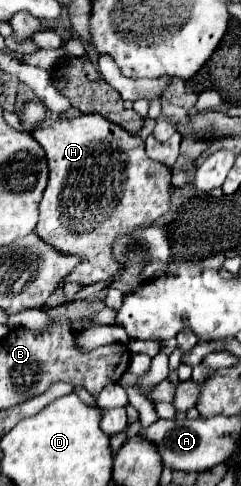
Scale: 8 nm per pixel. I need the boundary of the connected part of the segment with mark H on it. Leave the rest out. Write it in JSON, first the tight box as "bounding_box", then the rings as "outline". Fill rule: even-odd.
{"bounding_box":[32,114,170,284],"outline":[[[82,114],[70,120],[58,120],[46,128],[40,128],[32,136],[46,150],[50,166],[50,180],[40,202],[40,220],[36,234],[58,250],[64,250],[68,254],[82,254],[84,260],[78,268],[72,270],[66,280],[82,284],[108,280],[110,276],[120,272],[118,262],[114,262],[110,254],[114,238],[134,226],[152,224],[170,210],[170,168],[146,156],[144,140],[140,136],[126,132],[122,126],[98,114]]]}

